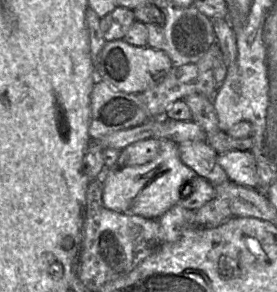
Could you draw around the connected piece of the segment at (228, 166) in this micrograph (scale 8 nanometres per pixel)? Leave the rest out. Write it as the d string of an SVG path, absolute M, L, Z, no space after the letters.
M251 151L221 153L218 154L217 161L229 180L242 186L259 189L256 161Z

